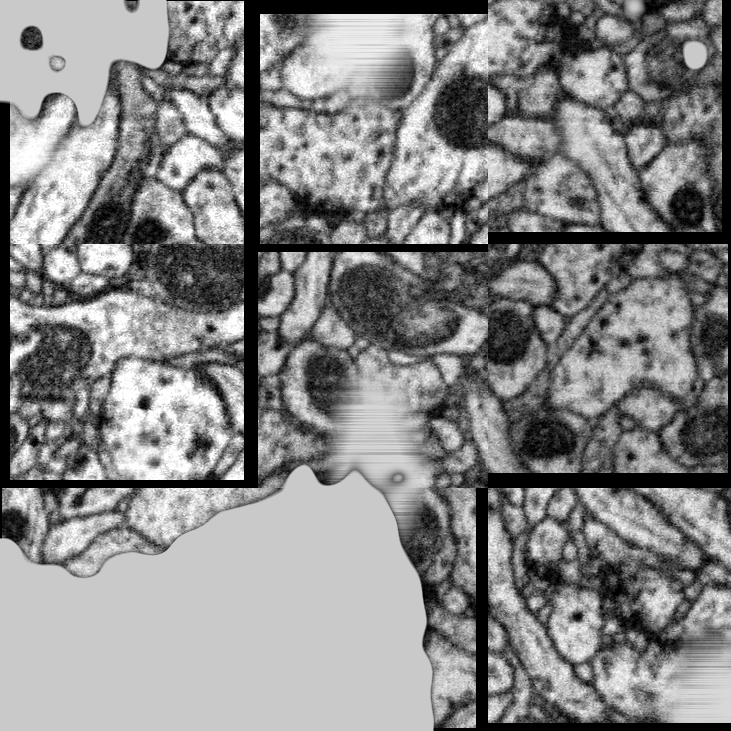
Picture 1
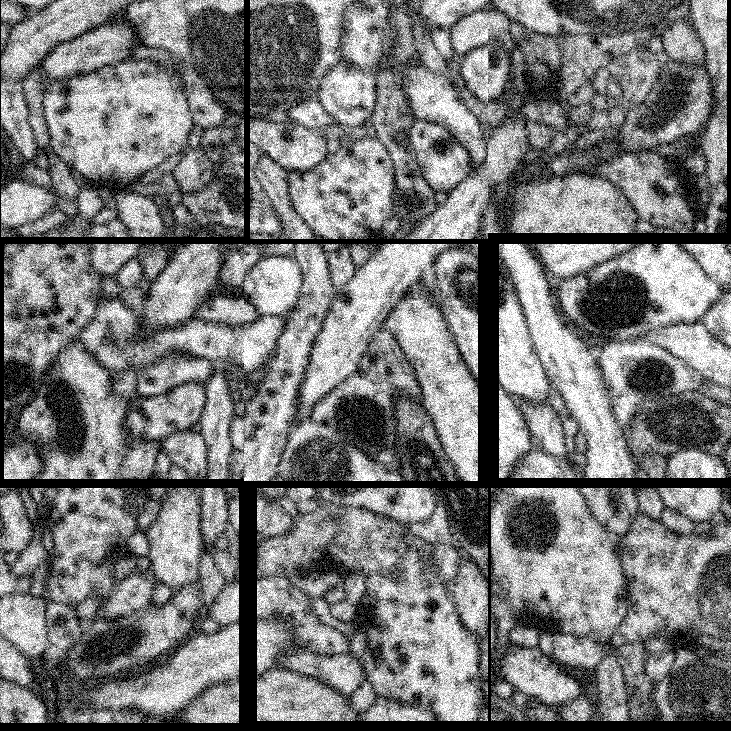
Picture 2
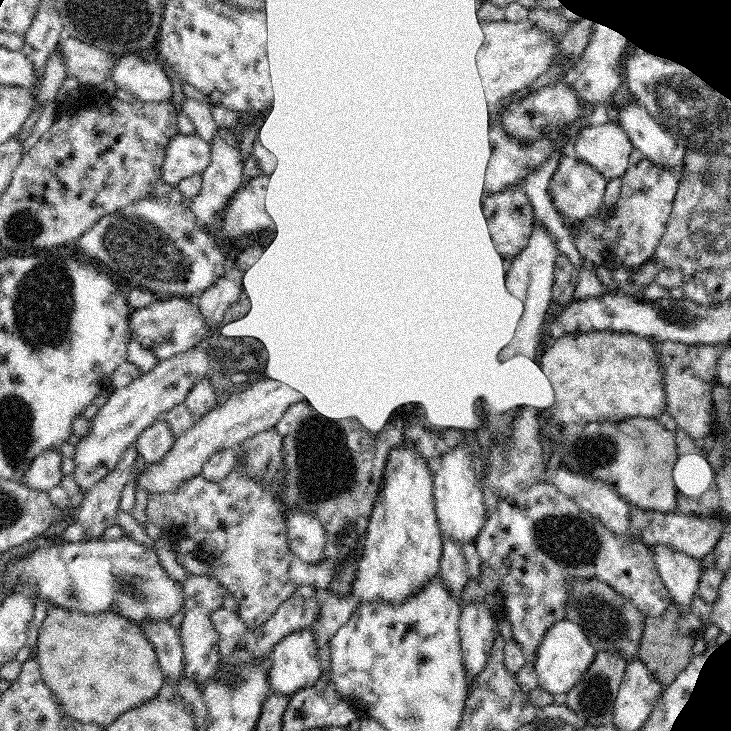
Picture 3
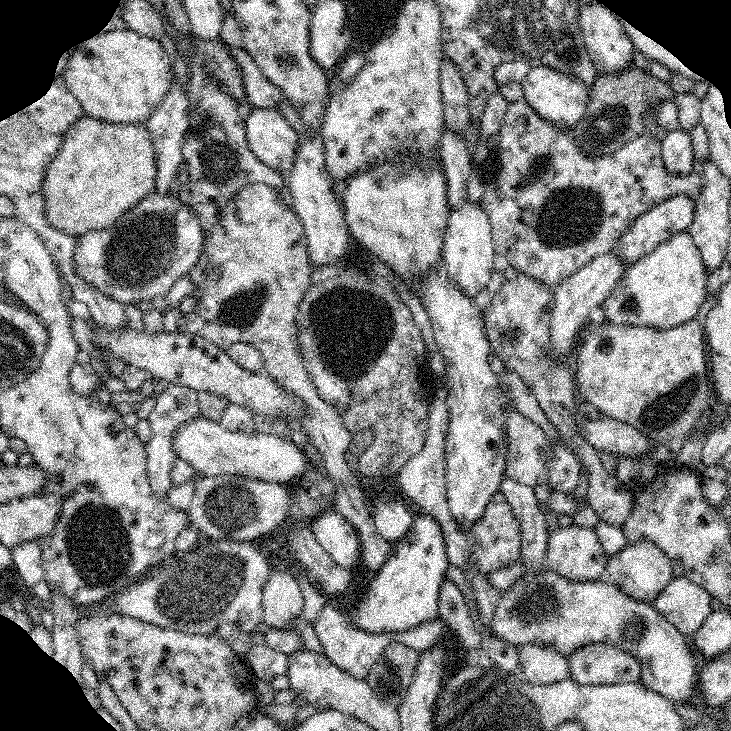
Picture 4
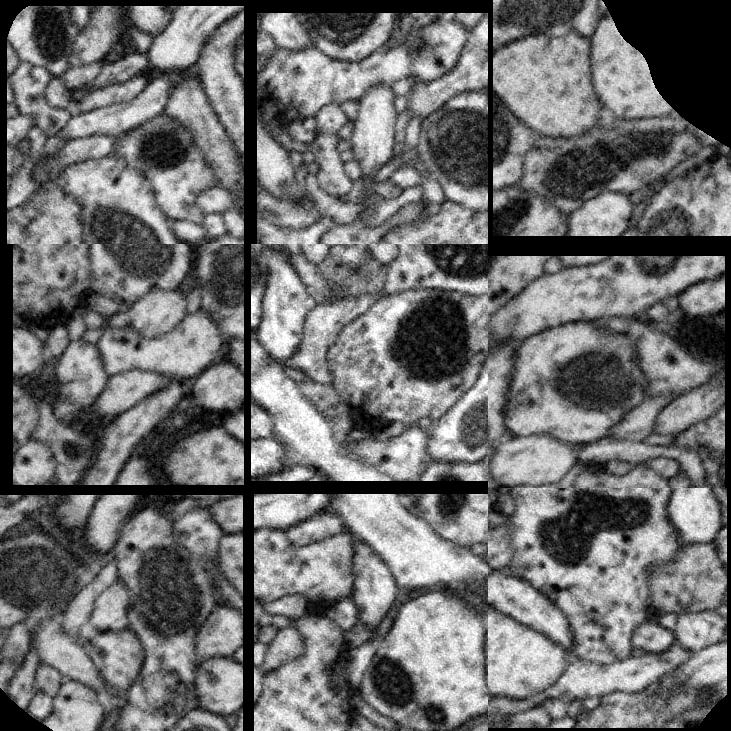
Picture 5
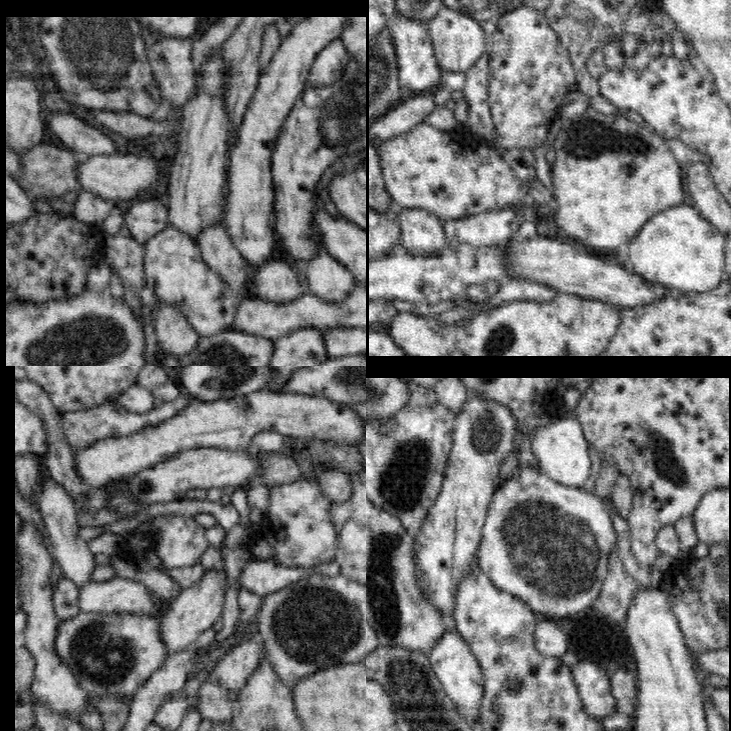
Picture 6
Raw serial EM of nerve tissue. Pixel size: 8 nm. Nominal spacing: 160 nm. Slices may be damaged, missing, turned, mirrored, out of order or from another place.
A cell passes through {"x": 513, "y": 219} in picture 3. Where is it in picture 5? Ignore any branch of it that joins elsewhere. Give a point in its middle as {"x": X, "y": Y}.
{"x": 224, "y": 633}

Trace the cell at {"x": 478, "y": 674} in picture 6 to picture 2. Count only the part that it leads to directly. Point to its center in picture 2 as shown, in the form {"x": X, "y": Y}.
{"x": 478, "y": 611}

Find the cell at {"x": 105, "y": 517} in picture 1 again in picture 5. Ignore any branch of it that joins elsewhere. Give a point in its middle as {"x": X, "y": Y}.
{"x": 584, "y": 678}

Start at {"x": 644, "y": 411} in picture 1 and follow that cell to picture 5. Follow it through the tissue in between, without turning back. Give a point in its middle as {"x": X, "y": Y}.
{"x": 110, "y": 614}

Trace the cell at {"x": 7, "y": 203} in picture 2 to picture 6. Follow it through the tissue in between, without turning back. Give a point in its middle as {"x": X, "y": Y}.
{"x": 119, "y": 177}

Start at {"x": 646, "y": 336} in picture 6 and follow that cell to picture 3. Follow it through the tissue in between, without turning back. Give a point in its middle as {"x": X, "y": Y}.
{"x": 537, "y": 541}

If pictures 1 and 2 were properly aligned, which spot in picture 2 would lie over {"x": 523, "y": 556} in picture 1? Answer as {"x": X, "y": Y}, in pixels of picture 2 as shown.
{"x": 216, "y": 497}

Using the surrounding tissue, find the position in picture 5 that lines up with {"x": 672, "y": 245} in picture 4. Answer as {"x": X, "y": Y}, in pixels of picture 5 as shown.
{"x": 555, "y": 646}

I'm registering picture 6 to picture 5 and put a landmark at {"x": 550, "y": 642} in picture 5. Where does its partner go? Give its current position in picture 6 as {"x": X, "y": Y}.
{"x": 696, "y": 289}

